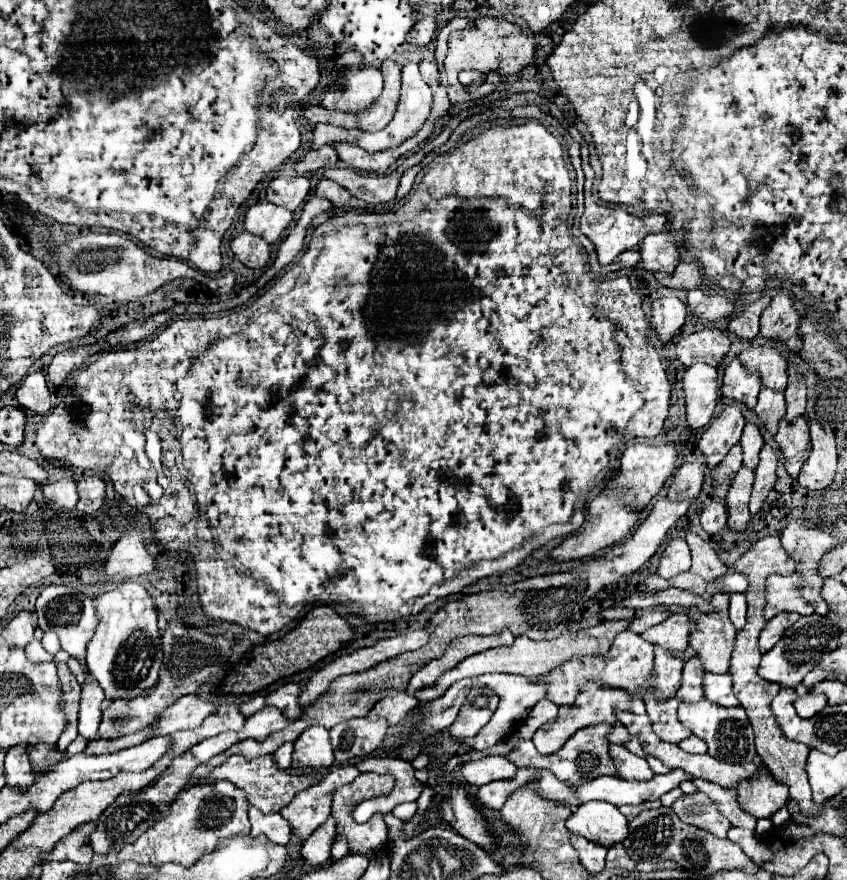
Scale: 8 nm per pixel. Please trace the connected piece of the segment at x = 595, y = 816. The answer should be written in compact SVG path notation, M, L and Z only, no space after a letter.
M603 801L583 803L575 813L571 813L565 825L571 833L595 839L595 843L603 843L605 847L621 843L629 831L627 819L619 809Z

